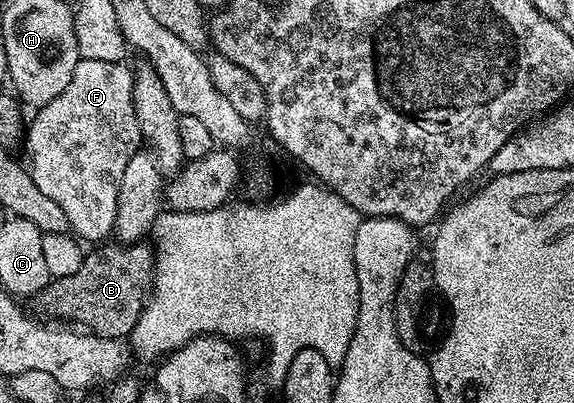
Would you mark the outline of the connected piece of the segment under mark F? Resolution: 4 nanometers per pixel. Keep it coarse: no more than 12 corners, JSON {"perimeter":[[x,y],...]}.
{"perimeter":[[80,59],[25,131],[29,170],[123,175],[140,150],[126,62]]}

